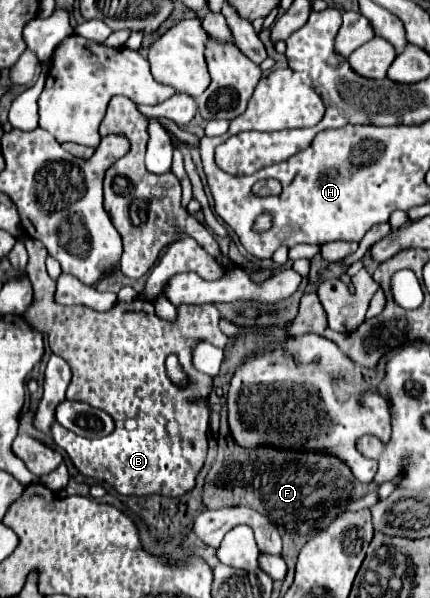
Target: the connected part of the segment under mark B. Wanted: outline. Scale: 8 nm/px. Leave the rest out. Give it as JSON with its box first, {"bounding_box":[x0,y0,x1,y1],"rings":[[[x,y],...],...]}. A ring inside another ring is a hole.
{"bounding_box":[24,237,228,497],"rings":[[[32,237],[24,239],[26,251],[30,255],[26,273],[34,287],[34,299],[32,307],[24,311],[24,319],[36,327],[36,331],[48,335],[50,349],[54,355],[62,357],[70,369],[72,369],[72,381],[68,385],[66,398],[71,401],[86,401],[92,407],[112,407],[112,417],[116,423],[116,429],[110,437],[104,437],[100,441],[88,441],[82,439],[68,429],[54,425],[52,437],[58,447],[68,449],[68,457],[74,463],[74,467],[90,479],[106,481],[112,485],[118,493],[130,493],[130,495],[164,495],[164,497],[180,497],[186,495],[196,487],[196,477],[202,471],[208,455],[208,409],[196,407],[190,403],[190,399],[202,391],[206,391],[204,383],[212,383],[212,379],[192,367],[192,359],[188,349],[196,341],[208,341],[212,345],[224,347],[228,343],[228,337],[220,331],[218,321],[218,309],[210,303],[206,305],[180,305],[178,307],[178,319],[176,321],[164,321],[156,315],[154,305],[146,299],[134,299],[130,303],[116,303],[110,311],[98,313],[88,307],[64,307],[54,303],[54,291],[56,281],[52,281],[46,273],[46,247]],[[172,349],[178,349],[182,371],[188,377],[186,387],[178,387],[172,383],[172,379],[166,373],[164,359],[172,353]]]}

